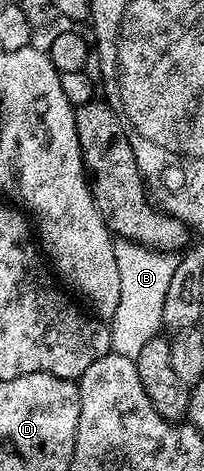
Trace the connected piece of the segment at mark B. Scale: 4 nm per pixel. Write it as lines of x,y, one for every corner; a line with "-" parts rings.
115,240
117,270
121,270
121,303
109,321
111,329
111,351
121,354
121,358
135,360
141,354
141,346
149,338
160,335
163,328
165,293
169,290
169,281
173,279
173,270
177,270
179,256
174,252
158,252
131,240

